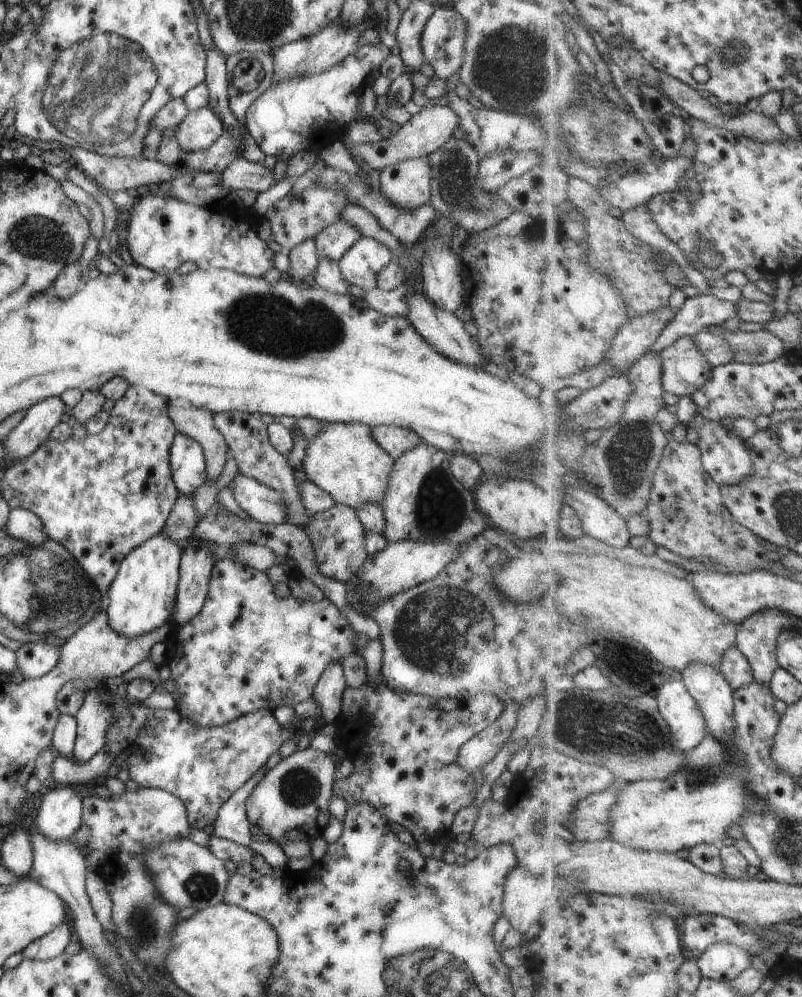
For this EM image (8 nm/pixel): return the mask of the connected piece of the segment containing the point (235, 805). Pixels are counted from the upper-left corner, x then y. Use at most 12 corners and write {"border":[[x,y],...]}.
{"border":[[261,765],[218,808],[212,835],[252,842],[245,800],[265,774]]}

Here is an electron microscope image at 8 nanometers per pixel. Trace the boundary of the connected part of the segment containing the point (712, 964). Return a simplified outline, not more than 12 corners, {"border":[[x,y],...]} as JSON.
{"border":[[716,943],[697,960],[702,979],[732,980],[753,966],[739,945]]}

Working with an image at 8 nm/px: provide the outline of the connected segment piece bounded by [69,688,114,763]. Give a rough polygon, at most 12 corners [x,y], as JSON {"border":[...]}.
{"border":[[102,688],[87,691],[74,716],[69,757],[92,757],[106,741],[112,712]]}

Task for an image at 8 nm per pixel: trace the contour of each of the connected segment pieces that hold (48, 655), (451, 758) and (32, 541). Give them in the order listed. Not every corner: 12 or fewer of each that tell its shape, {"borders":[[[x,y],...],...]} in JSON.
{"borders":[[[42,640],[23,643],[15,672],[34,679],[49,672],[59,649]],[[346,686],[332,781],[416,842],[475,798],[458,748],[497,697]],[[19,507],[8,512],[11,538],[39,546],[47,539],[40,518]]]}

